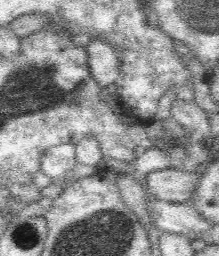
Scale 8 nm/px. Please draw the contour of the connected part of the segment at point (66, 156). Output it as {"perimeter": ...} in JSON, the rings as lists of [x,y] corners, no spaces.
{"perimeter":[[[63,144],[47,150],[41,158],[41,174],[45,174],[51,182],[57,184],[59,180],[65,180],[77,166],[75,160],[75,146],[77,144]]]}

